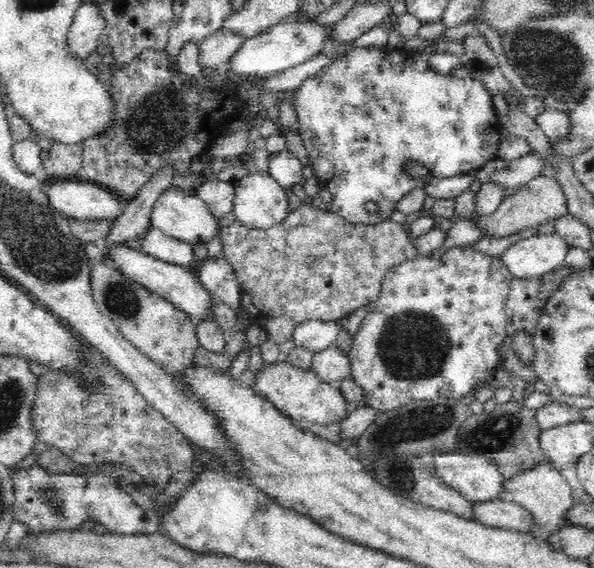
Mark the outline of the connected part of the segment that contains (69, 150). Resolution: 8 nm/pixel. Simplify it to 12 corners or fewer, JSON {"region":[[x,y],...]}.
{"region":[[83,142],[53,143],[44,173],[81,177]]}

